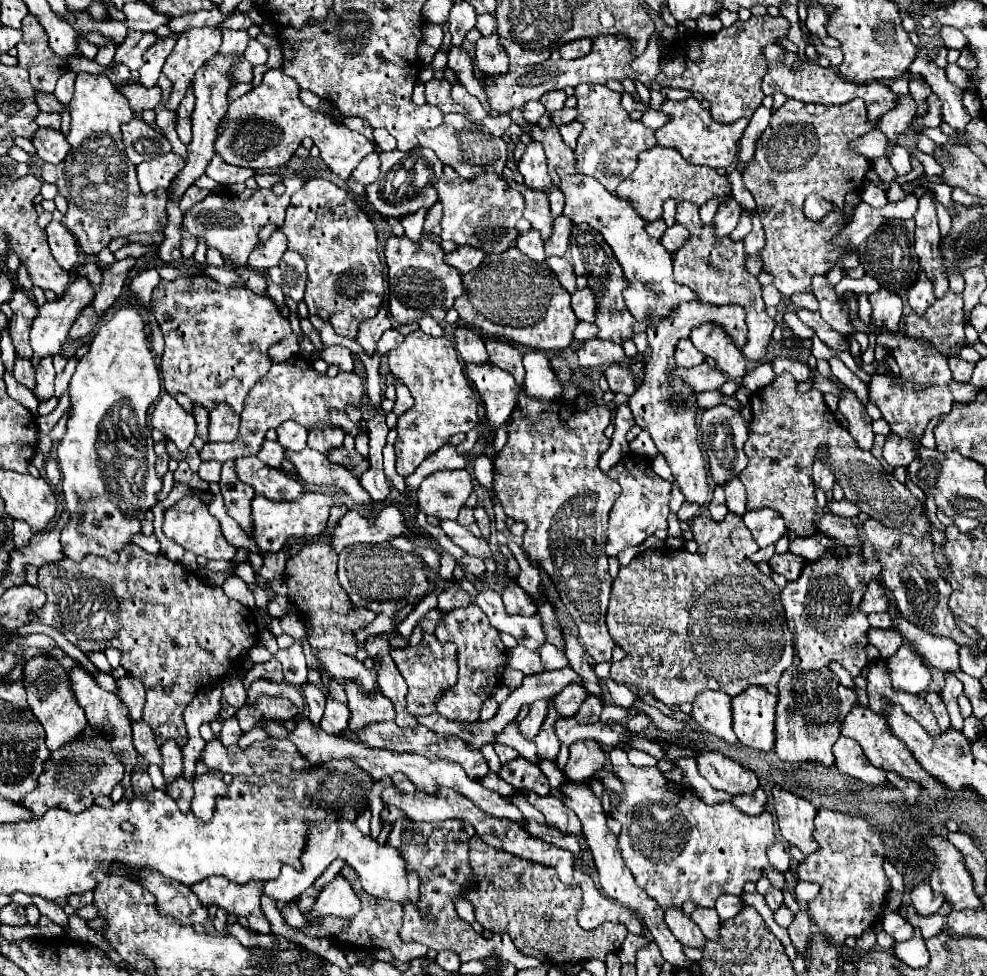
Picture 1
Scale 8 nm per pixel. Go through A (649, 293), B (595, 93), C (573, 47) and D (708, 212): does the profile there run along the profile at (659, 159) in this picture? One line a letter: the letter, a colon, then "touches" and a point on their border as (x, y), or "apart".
A: touches (632, 206)
B: touches (635, 167)
C: apart
D: touches (711, 199)

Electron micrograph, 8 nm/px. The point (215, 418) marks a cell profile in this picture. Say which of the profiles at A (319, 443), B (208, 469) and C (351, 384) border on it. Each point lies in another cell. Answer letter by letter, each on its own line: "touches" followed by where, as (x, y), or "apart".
A: apart
B: apart
C: touches (235, 438)

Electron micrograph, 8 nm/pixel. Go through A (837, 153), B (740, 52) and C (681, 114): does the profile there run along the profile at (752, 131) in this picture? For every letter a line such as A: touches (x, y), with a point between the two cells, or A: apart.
A: touches (758, 135)
B: touches (754, 110)
C: touches (740, 141)

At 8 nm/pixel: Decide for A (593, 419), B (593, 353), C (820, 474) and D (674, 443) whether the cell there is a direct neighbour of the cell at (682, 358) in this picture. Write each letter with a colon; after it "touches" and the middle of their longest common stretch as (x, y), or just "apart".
A: apart
B: apart
C: apart
D: touches (675, 349)

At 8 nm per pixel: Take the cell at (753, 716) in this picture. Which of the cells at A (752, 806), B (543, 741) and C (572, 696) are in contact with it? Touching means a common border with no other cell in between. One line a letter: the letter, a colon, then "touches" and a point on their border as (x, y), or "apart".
A: apart
B: apart
C: apart

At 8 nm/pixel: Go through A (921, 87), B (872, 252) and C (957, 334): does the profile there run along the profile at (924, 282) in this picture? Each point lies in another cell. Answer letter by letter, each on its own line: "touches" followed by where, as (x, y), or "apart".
A: apart
B: touches (916, 280)
C: touches (925, 310)

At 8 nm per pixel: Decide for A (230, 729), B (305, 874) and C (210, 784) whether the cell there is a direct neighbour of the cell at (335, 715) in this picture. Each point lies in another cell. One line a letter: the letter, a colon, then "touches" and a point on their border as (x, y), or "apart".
A: apart
B: apart
C: apart

